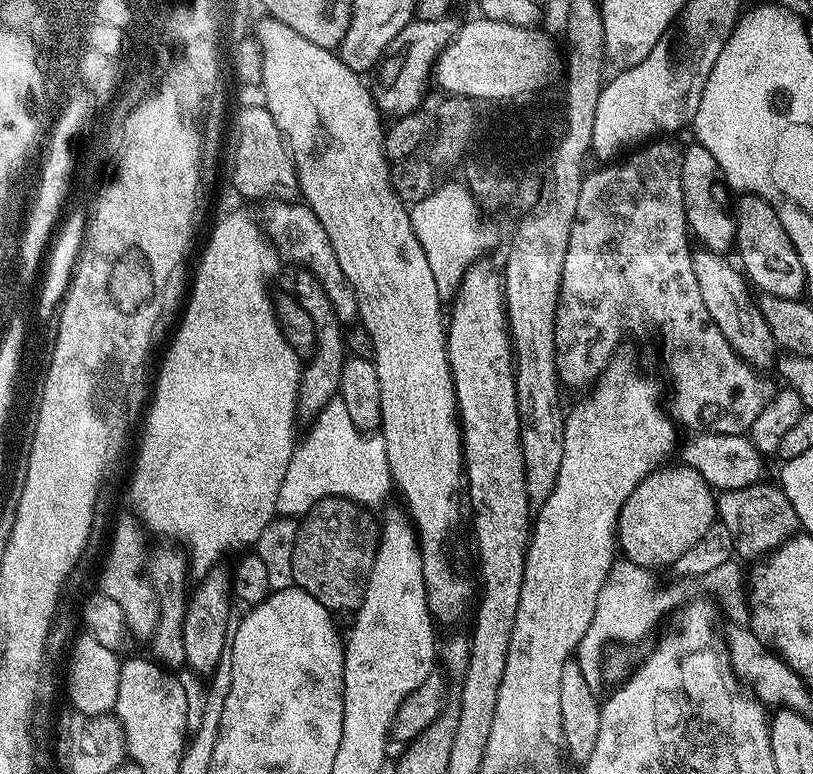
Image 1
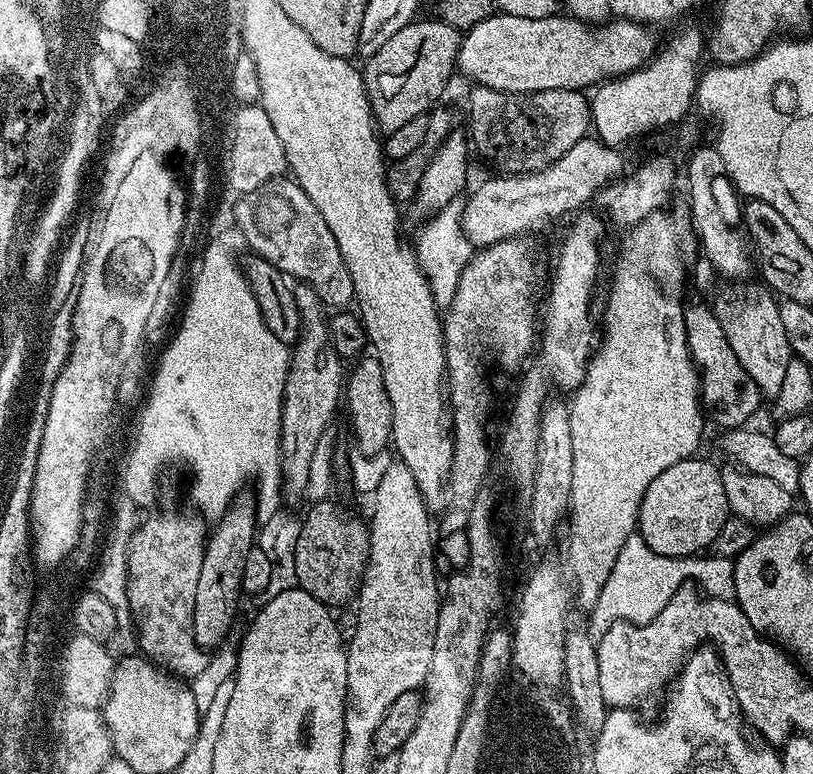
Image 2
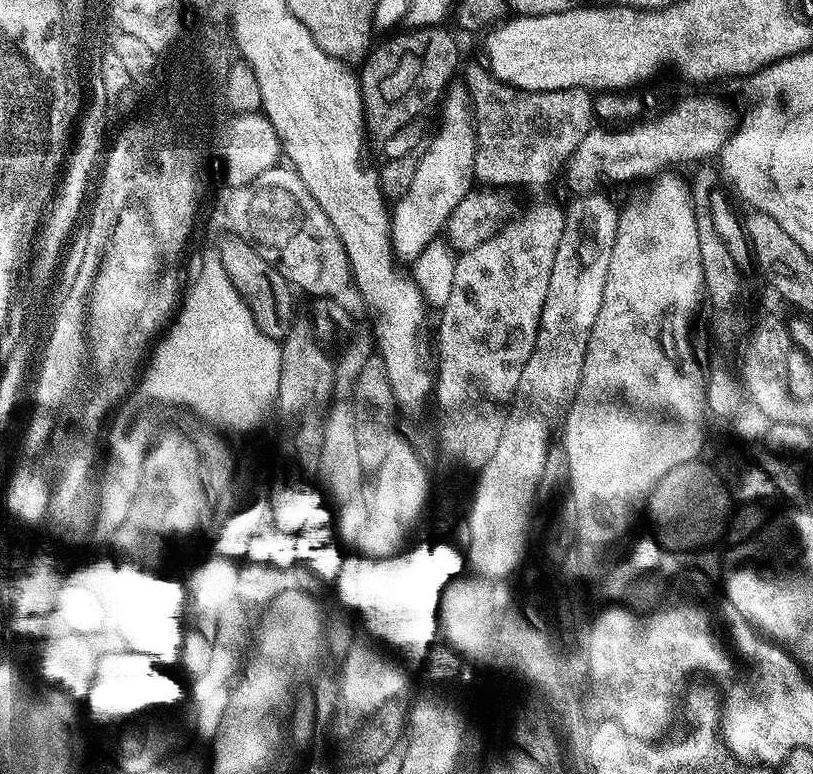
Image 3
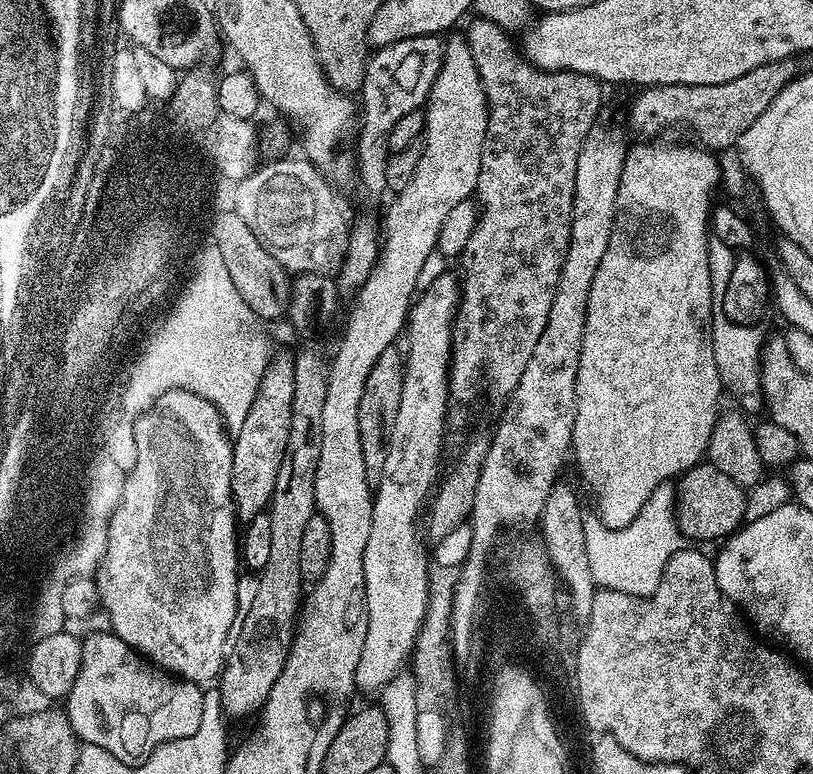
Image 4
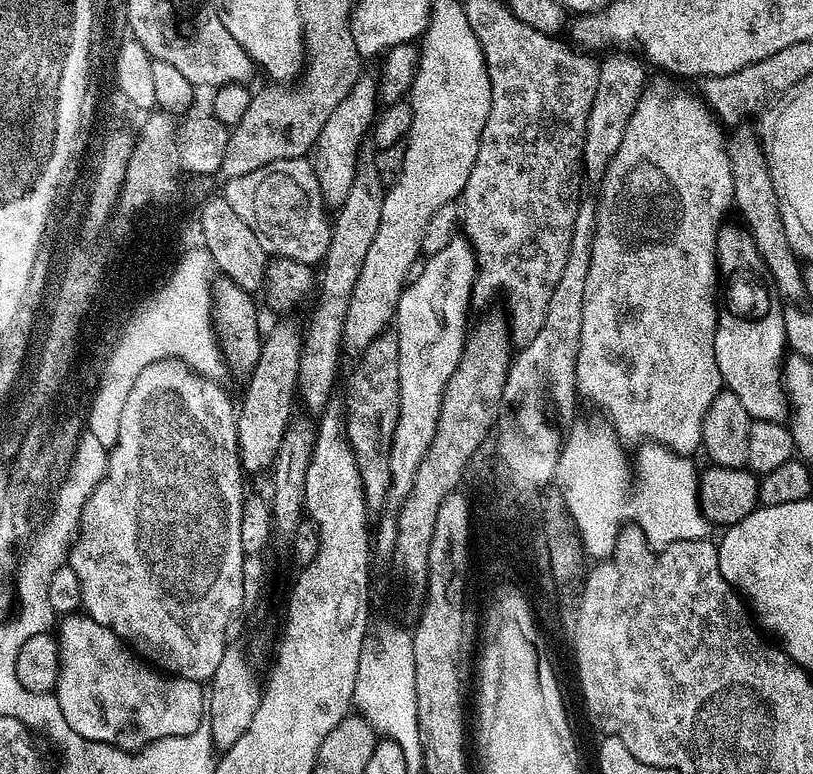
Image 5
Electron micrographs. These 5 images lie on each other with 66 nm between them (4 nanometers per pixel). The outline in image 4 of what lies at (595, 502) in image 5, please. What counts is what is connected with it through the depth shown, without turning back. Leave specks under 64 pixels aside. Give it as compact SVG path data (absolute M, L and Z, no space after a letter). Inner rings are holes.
M660 483L642 506L634 523L627 528L610 529L596 518L585 519L584 528L590 571L601 589L623 592L628 596L653 596L664 576L668 559L678 548L677 489L671 483Z

